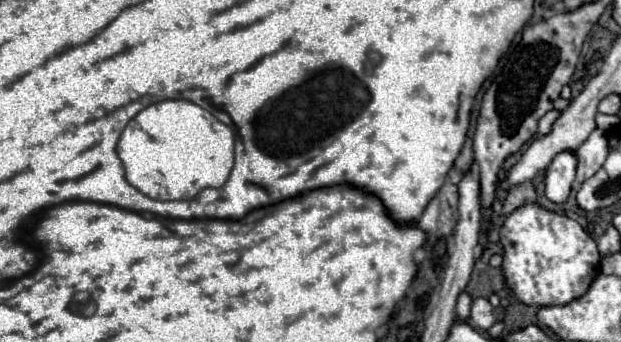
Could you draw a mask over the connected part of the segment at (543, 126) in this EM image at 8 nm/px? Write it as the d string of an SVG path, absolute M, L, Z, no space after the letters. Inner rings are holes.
M551 110L551 112L547 112L547 114L539 120L539 134L541 134L541 136L549 134L549 130L551 130L551 126L553 126L553 122L555 122L559 116L561 116L561 112L559 112L559 110Z

